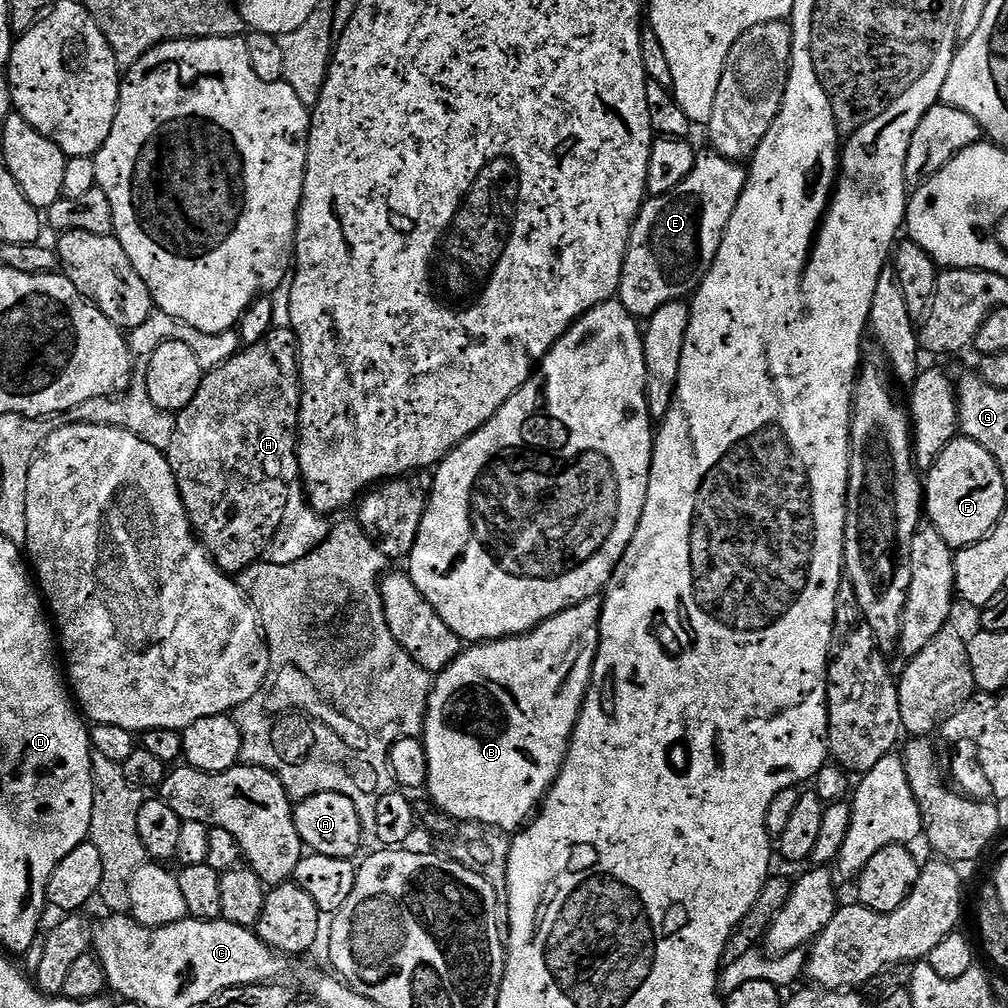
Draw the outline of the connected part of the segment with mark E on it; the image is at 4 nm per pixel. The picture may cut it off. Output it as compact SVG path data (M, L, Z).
M715 154L697 155L696 165L694 170L690 170L690 174L686 178L686 182L682 182L682 186L678 186L670 194L662 194L661 196L654 196L645 199L644 207L640 209L638 218L634 222L632 227L632 233L630 234L630 242L628 243L628 253L626 254L626 262L624 263L624 273L620 279L620 291L618 293L618 299L621 306L624 307L630 315L637 318L647 318L653 316L658 310L662 310L662 306L667 304L673 304L675 300L684 300L691 297L699 288L700 284L706 278L706 274L712 268L714 258L718 254L718 250L722 246L724 241L724 235L726 234L726 226L730 222L730 218L734 214L734 210L738 206L738 198L742 198L742 190L746 186L748 181L748 168L743 163L728 160L724 156L717 156Z

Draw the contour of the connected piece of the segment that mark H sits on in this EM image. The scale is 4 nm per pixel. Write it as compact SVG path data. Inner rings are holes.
M273 327L268 335L261 338L257 344L241 347L234 358L230 358L213 372L205 372L198 386L198 394L176 416L174 438L170 442L166 453L170 462L170 470L176 479L178 494L184 503L186 514L192 523L192 531L196 533L212 561L229 574L245 572L251 564L257 563L269 551L272 540L278 534L283 515L286 514L286 504L300 480L300 463L296 457L298 442L300 441L300 403L302 402L302 386L300 385L300 349L296 342L296 334L291 327Z

